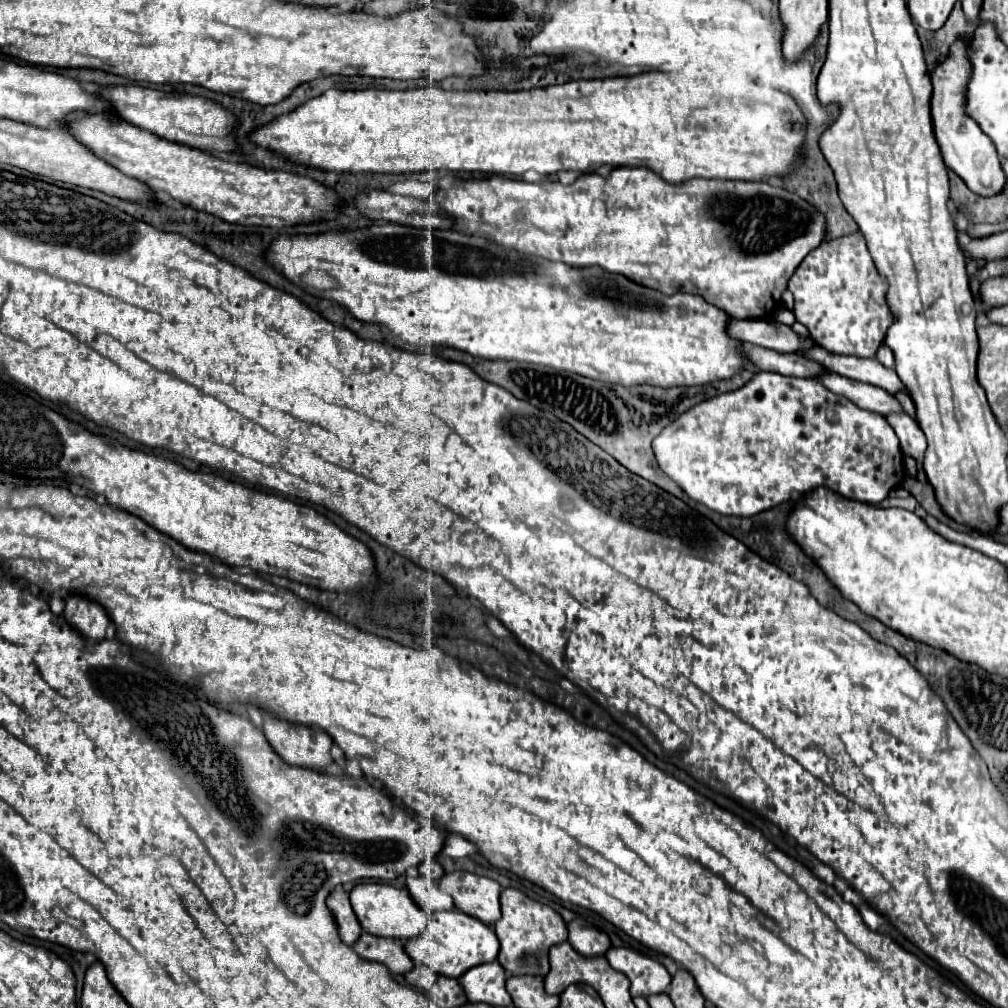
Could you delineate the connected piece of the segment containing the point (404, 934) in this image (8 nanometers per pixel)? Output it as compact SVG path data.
M358 883L350 891L350 903L352 909L366 933L378 935L378 937L392 937L392 939L402 939L408 941L414 935L420 935L422 929L426 929L428 923L428 913L418 907L410 893L406 889L396 889L388 883Z

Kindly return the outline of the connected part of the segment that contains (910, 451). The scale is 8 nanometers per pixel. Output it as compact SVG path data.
M906 411L890 413L890 415L886 415L886 419L892 425L892 429L896 431L902 451L906 455L912 455L914 459L922 459L922 455L926 451L926 437L924 437L922 429L918 427L916 419L912 415L908 415Z

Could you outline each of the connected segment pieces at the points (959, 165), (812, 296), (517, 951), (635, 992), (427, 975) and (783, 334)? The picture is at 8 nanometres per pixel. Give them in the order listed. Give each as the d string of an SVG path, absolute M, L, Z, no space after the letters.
M968 41L954 43L948 59L932 71L932 123L946 167L960 175L964 183L970 187L970 191L986 197L1002 191L1002 183L1006 183L1006 177L990 137L982 135L978 125L972 119L966 119L966 115L962 115L962 87L966 87L966 75L970 75L970 63L962 59L962 51L966 51L966 47Z
M858 233L854 235L844 235L832 241L822 243L814 251L808 253L808 257L800 263L800 267L794 271L790 277L788 289L794 295L794 315L796 321L808 327L812 339L824 347L830 353L840 353L840 355L856 355L856 357L874 357L876 349L884 343L886 329L890 327L892 313L888 311L884 293L886 293L886 283L880 277L880 273L874 267L874 261L866 249L864 237Z
M504 889L500 893L502 917L494 923L494 931L500 939L500 965L510 975L546 975L548 973L548 949L566 941L568 931L564 919L548 905L528 897L518 889Z
M610 947L606 951L608 963L630 979L632 997L648 997L654 993L664 993L672 977L662 963L626 947Z
M420 963L412 971L408 971L404 977L406 977L408 985L412 985L416 989L422 989L422 991L428 991L438 979L438 975L434 971L430 971L426 965L420 965Z
M732 317L728 321L726 333L740 343L768 347L768 349L774 349L780 353L796 353L798 347L814 345L812 339L802 339L792 331L792 327L772 321L772 319L764 321L764 319L736 319L736 317Z

